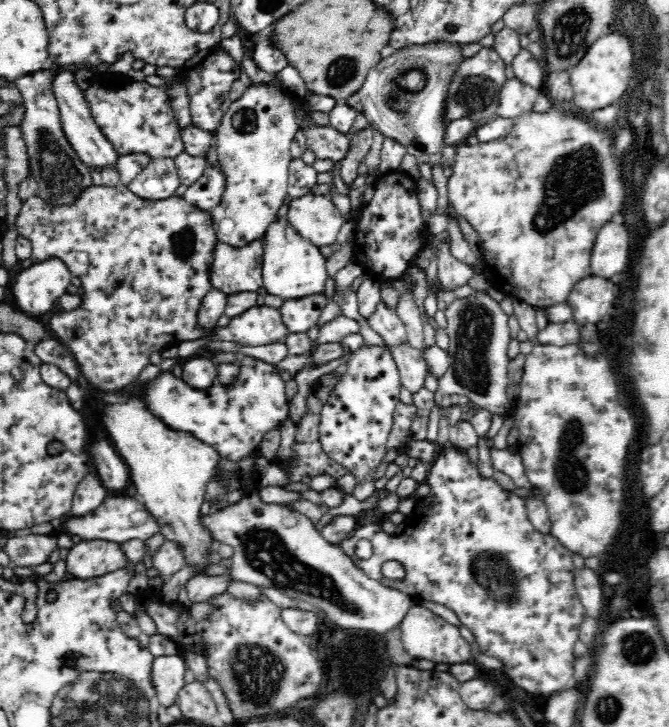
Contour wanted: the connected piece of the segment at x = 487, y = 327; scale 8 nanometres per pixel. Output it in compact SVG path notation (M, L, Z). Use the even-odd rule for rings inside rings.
M477 290L465 298L454 298L444 310L446 318L445 331L449 336L448 358L449 367L446 374L439 378L434 393L434 406L429 414L427 437L425 440L435 442L438 434L439 408L442 396L460 394L477 403L482 409L504 414L509 410L511 401L506 397L508 341L508 315L502 311L500 303L486 293Z

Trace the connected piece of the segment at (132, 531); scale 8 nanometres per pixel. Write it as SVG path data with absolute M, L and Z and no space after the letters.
M111 494L94 510L94 514L88 513L80 516L80 518L71 516L71 519L62 525L61 530L67 535L80 536L82 540L101 539L124 543L132 539L147 540L152 534L158 533L158 525L138 497Z

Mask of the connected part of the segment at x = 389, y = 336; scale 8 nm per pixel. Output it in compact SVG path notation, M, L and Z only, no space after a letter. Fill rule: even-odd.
M380 300L374 312L366 318L372 330L375 330L382 336L386 345L390 346L406 341L404 324L398 319L395 310L387 305L387 302Z

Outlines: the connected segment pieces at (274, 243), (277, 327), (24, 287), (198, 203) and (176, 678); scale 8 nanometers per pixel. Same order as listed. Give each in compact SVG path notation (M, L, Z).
M284 218L273 221L265 234L264 256L261 273L263 287L268 294L279 296L285 301L297 301L324 294L326 283L330 282L326 271L326 258L320 247L300 237L294 229L286 226Z
M254 305L234 316L217 332L218 341L235 342L239 347L277 343L286 335L278 309L264 305Z
M56 256L33 263L14 276L13 305L30 316L47 313L55 306L54 298L67 292L70 277L67 264Z
M219 158L216 165L210 165L206 161L202 174L194 180L192 186L188 186L182 198L199 210L211 212L222 202L226 194L227 180Z
M182 653L170 656L157 656L152 667L152 685L162 706L175 704L178 693L185 686L187 666Z

